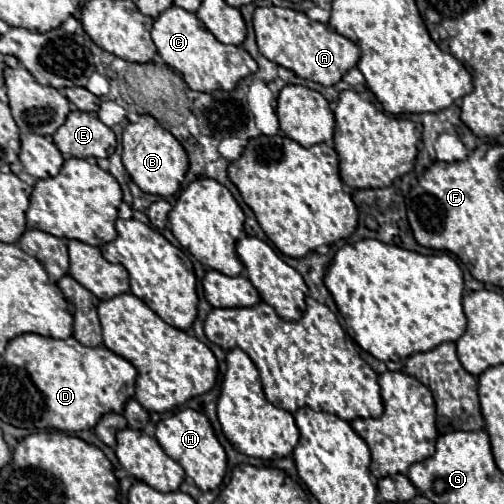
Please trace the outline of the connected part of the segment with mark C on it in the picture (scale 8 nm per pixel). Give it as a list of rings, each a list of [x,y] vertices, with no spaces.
[[[177,5],[169,7],[155,19],[151,37],[157,45],[157,53],[161,55],[161,59],[171,69],[179,71],[193,91],[231,91],[235,89],[235,85],[239,85],[241,79],[257,73],[259,69],[255,59],[243,47],[219,43],[195,13],[189,13]]]

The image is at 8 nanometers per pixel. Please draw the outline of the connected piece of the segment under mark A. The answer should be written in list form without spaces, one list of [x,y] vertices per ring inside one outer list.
[[[257,7],[253,15],[253,27],[257,35],[259,51],[273,63],[291,69],[303,79],[311,79],[321,85],[335,85],[343,79],[343,73],[353,69],[361,57],[359,47],[335,33],[329,25],[311,21],[305,13],[283,7]]]

